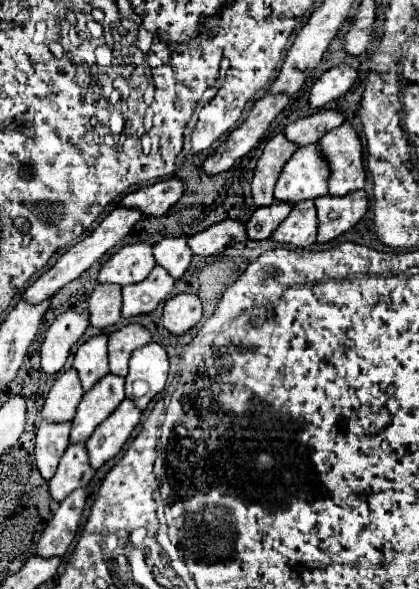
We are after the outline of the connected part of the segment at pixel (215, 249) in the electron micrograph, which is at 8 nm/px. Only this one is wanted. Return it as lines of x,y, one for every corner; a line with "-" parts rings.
222,220
212,224
210,228
194,234
188,238
188,244
194,254
198,256
212,256
220,254
226,246
234,242
246,242
246,224
240,220

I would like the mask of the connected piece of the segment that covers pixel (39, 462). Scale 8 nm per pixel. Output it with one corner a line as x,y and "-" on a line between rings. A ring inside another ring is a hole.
42,420
42,424
36,430
36,466
40,470
40,474
50,480
56,472
58,460
64,454
64,450
70,444
70,422
46,422

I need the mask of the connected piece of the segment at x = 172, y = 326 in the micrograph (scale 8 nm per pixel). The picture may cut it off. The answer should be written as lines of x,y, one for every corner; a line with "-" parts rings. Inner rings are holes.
178,294
166,300
162,324
172,334
184,334
202,318
202,302
196,294

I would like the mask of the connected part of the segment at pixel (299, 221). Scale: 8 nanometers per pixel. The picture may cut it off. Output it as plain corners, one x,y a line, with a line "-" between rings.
304,200
294,204
288,218
274,230
272,238
282,244
306,248
316,242
316,234
318,234
318,216
314,200

